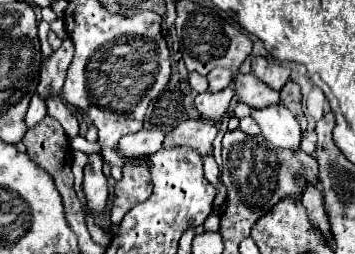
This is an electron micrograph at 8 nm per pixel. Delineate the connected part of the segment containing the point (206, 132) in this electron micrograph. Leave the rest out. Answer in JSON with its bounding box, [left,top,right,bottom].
[163,120,217,158]

